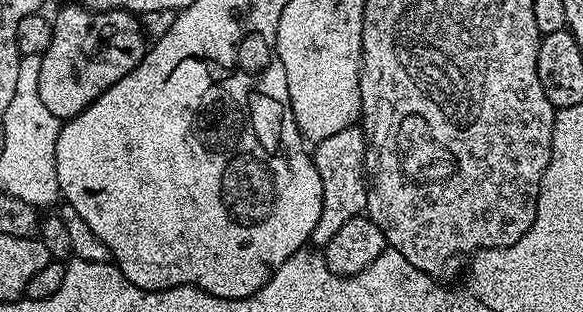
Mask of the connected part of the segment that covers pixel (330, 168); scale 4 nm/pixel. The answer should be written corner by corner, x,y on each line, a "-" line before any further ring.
357,124
349,125
344,131
336,131
336,135
328,135
328,139
317,142
313,146
312,156
316,171
320,171
322,184
320,219
316,219
312,241
318,247
325,247
328,239
332,239
332,235
336,235
336,231
340,231
348,219
367,212
366,134

